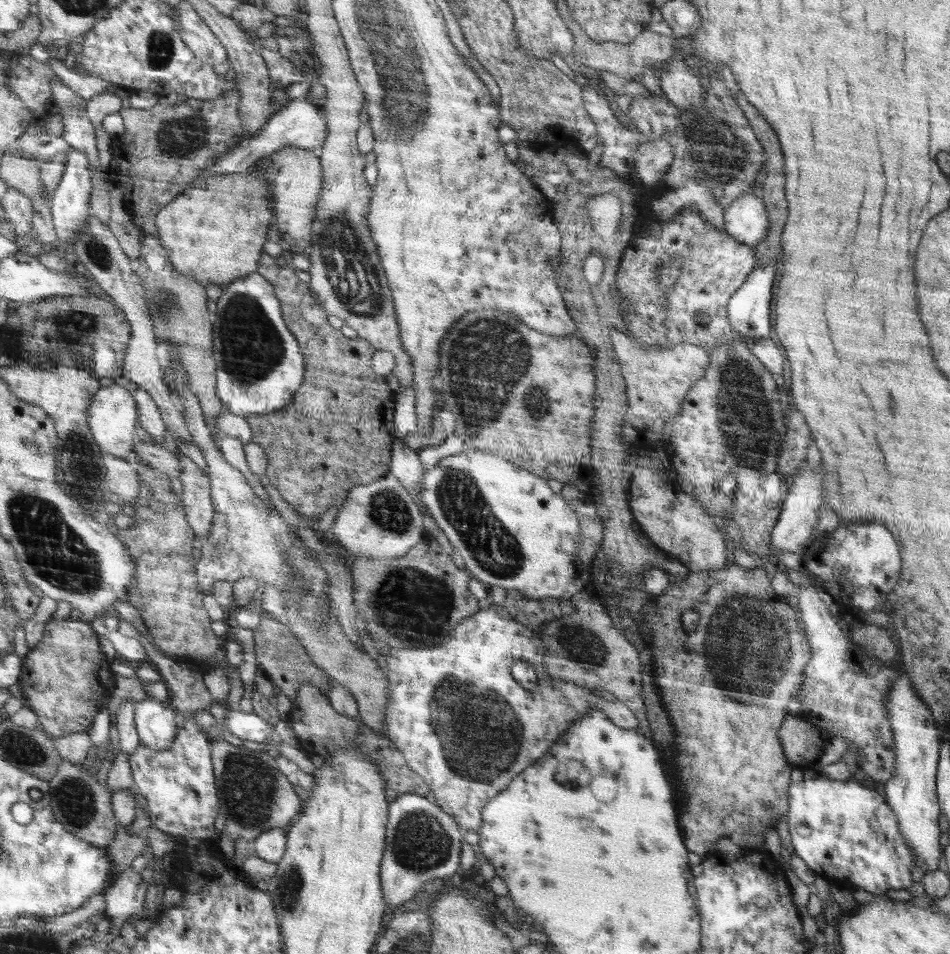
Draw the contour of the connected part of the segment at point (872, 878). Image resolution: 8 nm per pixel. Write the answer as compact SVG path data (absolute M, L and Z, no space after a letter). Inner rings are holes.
M796 766L793 786L789 789L788 822L791 846L814 872L824 876L831 884L851 887L859 886L874 896L881 896L889 890L908 890L912 885L914 868L913 849L902 836L897 814L888 801L874 789L864 788L860 778L841 782L830 780L815 766Z

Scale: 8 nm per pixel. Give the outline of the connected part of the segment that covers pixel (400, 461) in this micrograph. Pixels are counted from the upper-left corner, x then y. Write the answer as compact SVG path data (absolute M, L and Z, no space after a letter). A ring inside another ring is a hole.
M393 440L393 462L390 467L392 475L397 477L401 484L412 495L413 500L417 500L420 490L420 481L425 469L420 463L419 452L413 451L408 445Z

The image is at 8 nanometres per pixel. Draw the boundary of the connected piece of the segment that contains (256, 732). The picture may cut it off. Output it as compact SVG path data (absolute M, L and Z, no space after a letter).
M234 707L224 718L228 732L232 732L236 738L252 740L252 742L275 742L274 725L264 721L254 711L246 712Z

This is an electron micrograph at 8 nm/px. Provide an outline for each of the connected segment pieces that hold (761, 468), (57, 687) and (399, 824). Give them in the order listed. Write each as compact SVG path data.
M736 338L733 343L722 344L722 346L718 346L718 348L710 348L709 355L712 357L711 367L705 372L704 378L695 383L694 388L691 388L690 396L686 396L686 408L682 408L682 413L678 415L678 418L676 418L674 422L666 424L666 442L664 442L664 448L666 448L666 452L668 452L667 456L674 466L678 466L678 462L680 462L680 464L690 464L692 468L702 468L702 470L680 470L678 474L682 474L682 476L688 474L686 480L696 482L696 484L702 482L702 484L706 484L706 488L708 488L710 482L714 484L714 486L712 486L712 492L710 492L710 490L706 490L706 492L700 492L700 490L698 490L698 492L696 492L698 502L700 502L712 516L718 517L719 519L730 519L736 522L742 529L741 538L743 539L743 546L748 552L760 556L771 554L772 528L775 527L774 524L777 524L776 518L780 518L782 502L784 502L784 488L782 488L782 486L784 486L784 484L782 484L784 477L780 470L776 472L778 452L781 450L780 444L784 442L784 434L786 434L784 412L782 412L782 406L780 406L780 390L778 390L776 384L774 384L772 373L762 364L761 360L758 360L757 356L754 356L753 352L748 350L748 342L744 342L742 339Z
M84 619L50 620L46 636L42 642L25 656L25 665L17 691L26 695L31 709L38 714L38 724L52 737L65 737L85 731L93 726L97 716L104 708L104 700L110 698L116 688L116 672L112 662L102 653L100 638L89 621Z
M398 796L390 804L389 811L386 852L381 860L381 888L384 890L386 904L394 909L414 898L420 890L432 886L432 878L452 877L460 864L462 836L452 816L430 796Z

